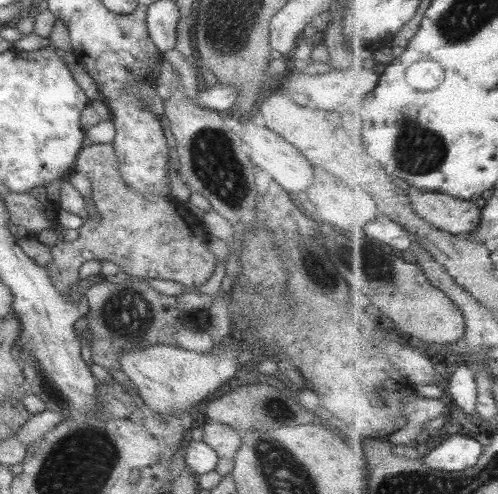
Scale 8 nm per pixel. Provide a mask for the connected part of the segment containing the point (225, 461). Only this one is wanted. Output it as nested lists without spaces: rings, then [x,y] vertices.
[[[206,422],[202,428],[202,441],[217,453],[215,470],[221,475],[232,471],[236,450],[241,444],[240,433],[217,422]]]

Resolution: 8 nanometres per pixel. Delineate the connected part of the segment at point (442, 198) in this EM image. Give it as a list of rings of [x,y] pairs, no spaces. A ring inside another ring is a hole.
[[[403,185],[403,190],[405,186],[408,187],[408,190],[404,191],[407,192],[405,196],[409,196],[411,206],[419,214],[419,218],[423,218],[425,222],[433,224],[435,228],[459,236],[467,236],[469,233],[479,229],[482,208],[479,208],[474,201],[465,201],[451,195],[433,192],[431,189],[417,188],[410,185]]]

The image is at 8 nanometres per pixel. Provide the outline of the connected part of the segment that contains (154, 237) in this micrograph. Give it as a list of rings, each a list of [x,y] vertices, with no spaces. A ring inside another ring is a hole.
[[[91,143],[89,146],[81,147],[77,153],[73,170],[84,173],[89,179],[91,186],[91,200],[99,215],[99,220],[93,220],[90,215],[85,218],[81,228],[77,229],[79,236],[73,242],[57,242],[49,248],[51,261],[45,265],[47,276],[52,281],[55,290],[66,299],[70,290],[77,285],[78,270],[81,264],[89,260],[111,261],[119,268],[119,272],[139,279],[161,279],[177,282],[189,288],[186,291],[196,290],[193,285],[198,286],[209,281],[217,264],[216,256],[208,250],[209,244],[205,242],[203,232],[193,232],[189,224],[185,224],[183,217],[179,216],[175,201],[165,197],[153,197],[152,194],[137,194],[124,185],[118,175],[114,150],[112,143]]]

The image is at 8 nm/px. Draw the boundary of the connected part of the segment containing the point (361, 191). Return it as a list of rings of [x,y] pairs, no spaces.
[[[317,166],[313,168],[313,176],[317,178],[317,182],[311,188],[307,188],[309,202],[315,204],[315,210],[321,216],[321,220],[337,226],[335,229],[339,232],[342,231],[346,234],[361,233],[362,230],[357,230],[357,228],[365,228],[368,223],[383,214],[372,195],[361,186],[354,188],[346,185],[343,181],[339,182],[335,176],[329,176],[328,172],[317,168]]]

